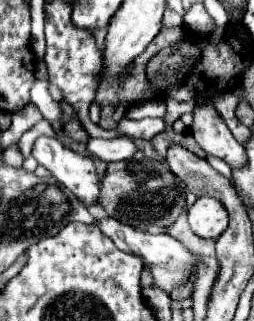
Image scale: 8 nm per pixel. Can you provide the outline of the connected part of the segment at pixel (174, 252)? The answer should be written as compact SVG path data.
M106 217L106 219L98 219L96 225L100 227L100 231L104 235L108 235L118 249L126 251L126 253L132 253L132 255L138 255L144 259L144 265L152 271L154 275L154 283L164 289L166 293L170 293L174 287L178 287L182 281L186 281L190 277L190 273L194 271L194 265L198 263L196 257L180 243L176 241L174 237L170 237L168 233L158 233L158 235L152 235L152 233L144 233L144 231L138 231L138 229L132 229L130 225L124 225L112 217Z

